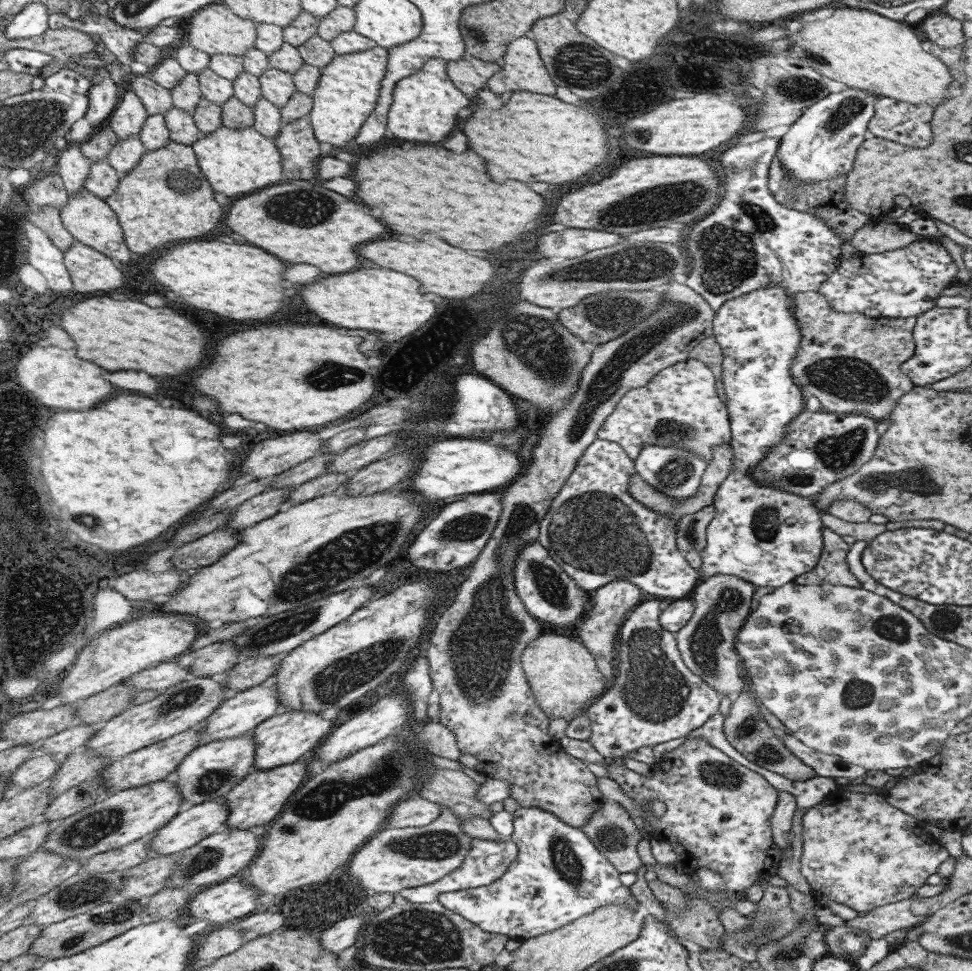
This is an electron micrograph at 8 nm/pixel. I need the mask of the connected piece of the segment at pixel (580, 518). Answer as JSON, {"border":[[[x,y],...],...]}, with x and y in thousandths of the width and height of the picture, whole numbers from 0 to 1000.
{"border":[[[615,451],[611,453],[611,455],[601,463],[599,470],[595,472],[593,482],[588,484],[586,490],[582,493],[582,496],[577,501],[576,507],[568,514],[567,520],[564,522],[560,533],[557,533],[553,557],[572,578],[572,581],[580,586],[580,589],[584,591],[596,605],[606,611],[611,610],[622,601],[629,600],[631,597],[642,596],[647,600],[658,605],[663,615],[683,617],[687,620],[690,618],[709,616],[710,610],[713,610],[713,606],[720,599],[721,593],[720,588],[714,586],[708,578],[706,578],[705,572],[697,565],[694,555],[694,540],[697,532],[691,529],[679,529],[678,527],[673,527],[648,511],[645,503],[647,499],[647,492],[652,486],[655,486],[652,475],[646,471],[646,468],[642,465],[642,462],[638,458],[634,457],[634,455],[628,455],[627,453]]]}

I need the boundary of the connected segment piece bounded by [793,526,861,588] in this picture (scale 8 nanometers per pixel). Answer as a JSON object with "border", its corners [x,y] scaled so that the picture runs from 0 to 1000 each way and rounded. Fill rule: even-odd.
{"border":[[[847,543],[847,571],[844,572],[836,589],[825,591],[816,597],[819,601],[864,601],[886,604],[883,596],[870,584],[870,571],[876,561],[857,546]]]}

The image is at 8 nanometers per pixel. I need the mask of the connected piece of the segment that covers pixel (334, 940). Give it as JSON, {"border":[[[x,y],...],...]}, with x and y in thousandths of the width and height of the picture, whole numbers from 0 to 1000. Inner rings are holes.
{"border":[[[368,939],[366,945],[358,945],[358,947],[344,951],[329,962],[331,974],[340,980],[351,981],[355,976],[368,972],[369,960],[376,947],[377,942],[371,942]]]}

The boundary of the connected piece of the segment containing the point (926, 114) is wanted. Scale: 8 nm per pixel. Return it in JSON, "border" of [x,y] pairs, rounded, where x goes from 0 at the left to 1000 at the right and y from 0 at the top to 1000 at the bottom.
{"border":[[[904,100],[899,113],[899,119],[893,126],[894,139],[940,152],[959,147],[961,108],[936,107],[916,100]]]}

